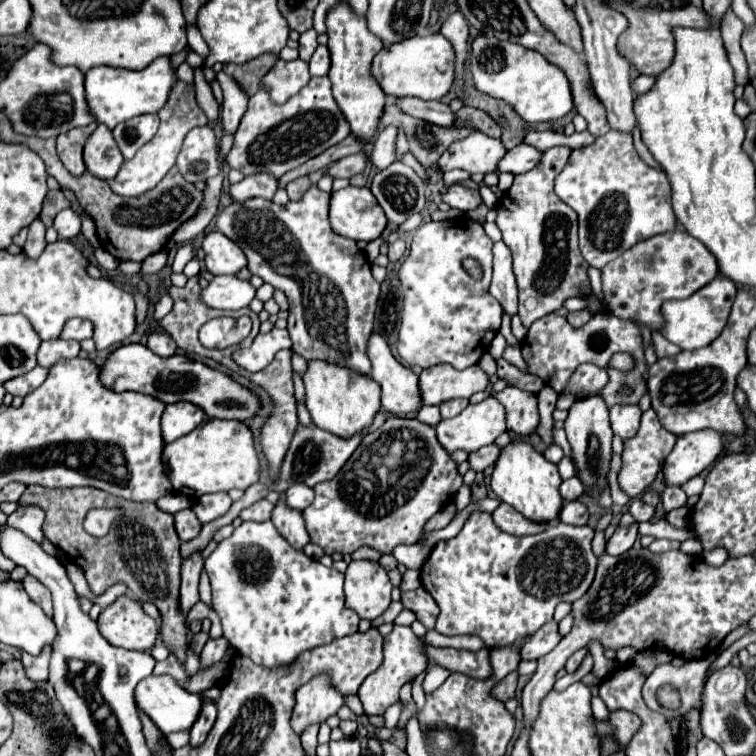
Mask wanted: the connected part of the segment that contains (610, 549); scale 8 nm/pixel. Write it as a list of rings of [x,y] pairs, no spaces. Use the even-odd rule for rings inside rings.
[[[638,522],[630,524],[630,526],[618,526],[616,532],[612,534],[612,538],[606,544],[606,552],[612,554],[612,556],[624,554],[626,550],[632,548],[636,536],[638,536]]]

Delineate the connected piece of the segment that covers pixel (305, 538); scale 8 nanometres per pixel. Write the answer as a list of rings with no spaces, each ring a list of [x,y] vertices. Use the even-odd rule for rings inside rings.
[[[280,492],[280,500],[272,512],[272,524],[296,548],[304,548],[310,542],[310,536],[308,536],[306,526],[304,526],[302,512],[296,512],[286,504],[284,492]]]

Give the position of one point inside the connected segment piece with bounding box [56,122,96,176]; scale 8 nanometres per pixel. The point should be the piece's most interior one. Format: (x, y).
(70, 145)

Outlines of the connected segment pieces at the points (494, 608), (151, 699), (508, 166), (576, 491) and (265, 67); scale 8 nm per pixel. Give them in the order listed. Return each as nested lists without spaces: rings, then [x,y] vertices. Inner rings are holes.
[[[476,512],[468,518],[468,522],[464,524],[464,528],[460,530],[460,534],[452,540],[444,540],[444,542],[438,542],[436,548],[430,552],[430,556],[426,558],[424,566],[420,568],[420,578],[422,578],[422,584],[424,588],[432,594],[432,598],[436,600],[436,604],[440,606],[440,618],[436,622],[436,630],[444,636],[458,636],[458,634],[476,634],[480,636],[480,640],[484,640],[484,644],[488,648],[498,648],[498,646],[508,646],[512,644],[514,640],[522,638],[524,634],[532,634],[536,632],[540,626],[544,626],[546,622],[552,620],[552,614],[554,614],[554,608],[560,604],[560,602],[576,602],[578,598],[584,596],[584,592],[590,588],[592,580],[594,580],[594,572],[596,572],[596,556],[592,552],[592,538],[594,538],[594,530],[590,530],[588,526],[568,526],[564,522],[554,522],[548,524],[548,528],[540,534],[534,534],[534,536],[512,536],[512,534],[506,534],[502,532],[494,522],[492,522],[492,516],[486,514],[486,512]]]
[[[148,676],[136,686],[136,704],[140,710],[144,710],[154,724],[160,728],[162,734],[172,734],[172,732],[184,732],[194,726],[194,722],[200,716],[202,710],[202,696],[188,692],[182,684],[178,684],[172,676]]]
[[[520,144],[506,152],[506,156],[500,160],[500,172],[510,174],[524,174],[534,168],[534,146]]]
[[[578,476],[568,478],[568,480],[564,480],[562,486],[560,486],[560,494],[562,494],[562,498],[564,498],[566,502],[576,500],[576,498],[580,498],[580,496],[584,494],[584,484],[580,482]]]
[[[266,52],[266,54],[260,54],[258,58],[246,62],[246,64],[240,64],[240,66],[226,64],[222,70],[228,76],[232,76],[248,92],[248,96],[252,96],[252,94],[256,94],[256,90],[260,88],[260,80],[268,74],[268,70],[274,66],[276,60],[278,60],[276,54]]]

